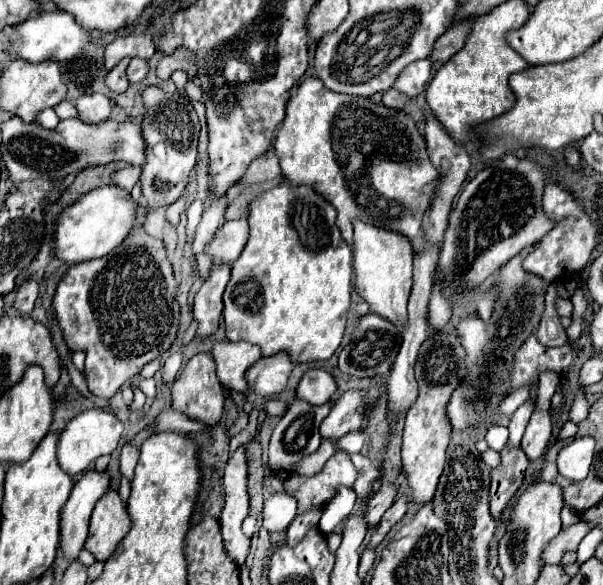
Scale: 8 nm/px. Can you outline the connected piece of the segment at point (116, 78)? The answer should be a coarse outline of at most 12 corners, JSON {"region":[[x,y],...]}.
{"region":[[129,58],[123,60],[107,74],[105,84],[115,94],[125,92],[125,68]]}

